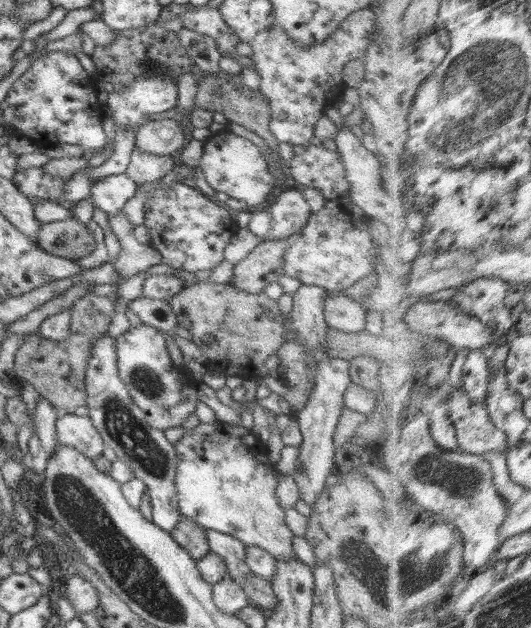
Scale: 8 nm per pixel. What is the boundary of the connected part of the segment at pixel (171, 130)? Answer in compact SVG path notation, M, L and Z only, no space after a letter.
M175 119L145 121L145 125L136 130L136 146L153 155L171 156L187 144L188 129L187 122Z

